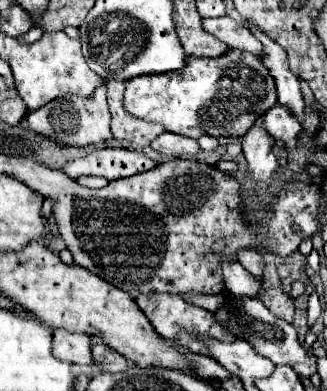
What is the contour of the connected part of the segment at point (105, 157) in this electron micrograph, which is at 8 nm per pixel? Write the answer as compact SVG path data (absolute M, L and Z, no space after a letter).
M100 148L94 150L90 156L68 162L62 172L72 180L80 176L104 176L108 180L128 178L140 172L154 168L156 162L136 150L124 148Z

